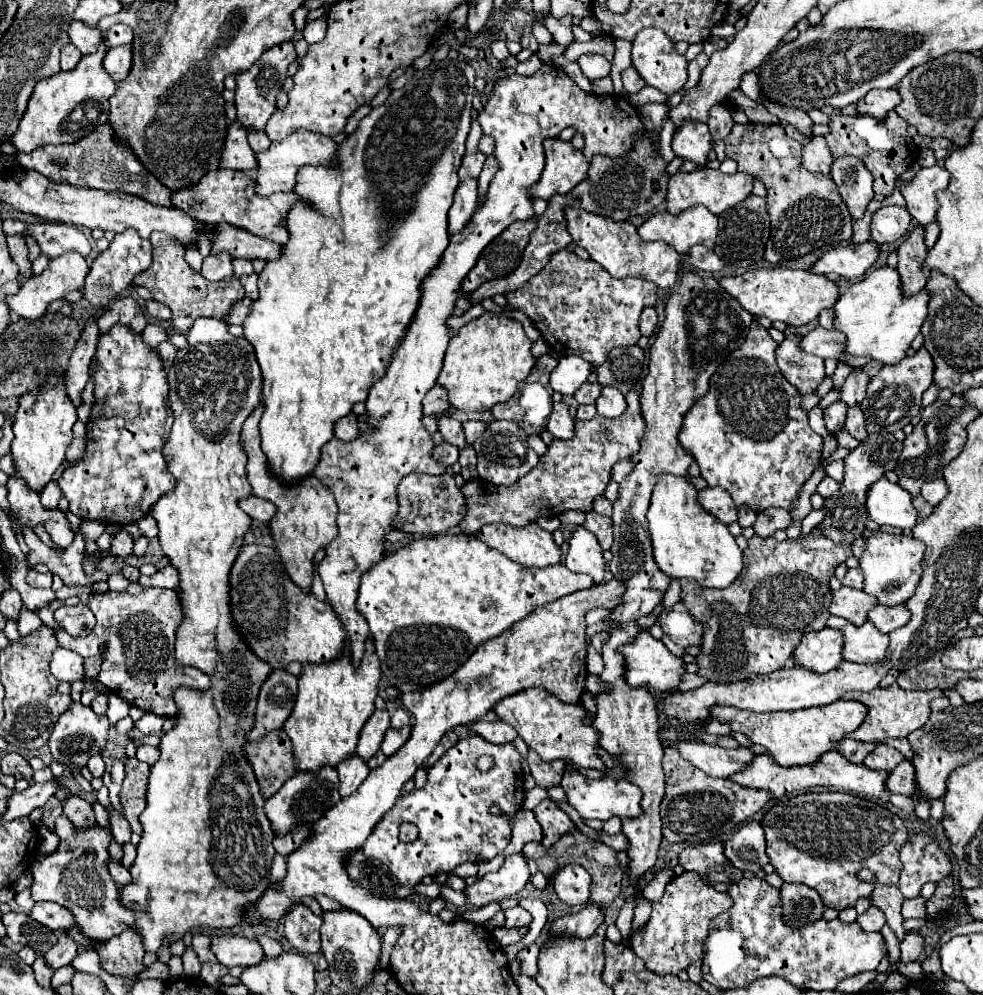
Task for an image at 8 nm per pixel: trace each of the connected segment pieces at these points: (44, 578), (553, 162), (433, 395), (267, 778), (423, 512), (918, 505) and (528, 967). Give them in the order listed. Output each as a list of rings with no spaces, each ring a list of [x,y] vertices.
[[[28,569],[28,573],[26,573],[26,583],[30,585],[30,587],[50,587],[52,585],[52,573],[48,571],[48,573],[38,573],[38,571],[34,571],[34,569]]]
[[[546,139],[546,167],[538,183],[530,187],[530,197],[540,197],[544,201],[552,199],[554,195],[566,195],[574,185],[582,183],[588,173],[588,161],[582,151],[574,149],[570,141]]]
[[[432,387],[428,393],[426,393],[426,397],[424,397],[424,401],[422,401],[422,411],[424,411],[424,415],[434,415],[434,413],[442,413],[442,411],[446,411],[450,405],[448,405],[448,399],[446,399],[446,391],[442,389],[442,387]]]
[[[282,729],[268,733],[264,739],[248,743],[244,747],[244,755],[254,769],[264,799],[274,795],[282,783],[296,773],[292,743]]]
[[[422,473],[406,475],[398,485],[398,517],[394,519],[394,527],[406,533],[418,535],[438,535],[456,527],[466,513],[466,499],[462,491],[456,487],[454,477],[450,473],[428,477]]]
[[[914,497],[912,503],[914,503],[914,509],[918,511],[920,519],[926,519],[926,517],[930,517],[934,513],[934,507],[928,501],[924,501],[922,497]]]
[[[534,943],[530,947],[524,947],[518,953],[516,959],[520,961],[520,975],[526,975],[530,979],[536,977],[536,973],[538,973],[538,953],[540,953],[540,949]]]

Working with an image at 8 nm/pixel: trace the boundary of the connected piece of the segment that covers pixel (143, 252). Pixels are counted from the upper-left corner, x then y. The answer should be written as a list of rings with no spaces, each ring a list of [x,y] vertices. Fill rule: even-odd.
[[[132,228],[117,234],[114,241],[110,243],[110,247],[92,261],[92,267],[90,267],[90,273],[86,275],[86,285],[84,285],[86,299],[94,307],[108,307],[132,283],[132,279],[150,265],[150,261],[152,261],[152,247],[148,239],[141,238]]]

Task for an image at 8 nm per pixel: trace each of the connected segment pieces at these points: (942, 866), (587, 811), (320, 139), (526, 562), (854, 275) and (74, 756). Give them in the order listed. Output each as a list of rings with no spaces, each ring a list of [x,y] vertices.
[[[914,833],[900,849],[900,861],[904,865],[898,889],[904,899],[920,895],[924,883],[942,881],[952,871],[952,857],[940,847],[940,841],[926,833]]]
[[[566,769],[560,785],[568,795],[568,803],[580,813],[582,819],[600,819],[600,821],[606,821],[610,817],[634,819],[642,813],[642,805],[640,805],[642,791],[638,791],[638,787],[634,787],[630,781],[624,781],[624,779],[620,779],[620,781],[616,781],[616,779],[592,779],[592,781],[588,781],[578,771]]]
[[[294,131],[284,141],[276,141],[270,145],[268,151],[256,153],[258,157],[258,177],[256,177],[256,191],[262,197],[268,197],[278,191],[294,191],[298,169],[304,165],[326,165],[336,167],[338,165],[338,143],[332,141],[328,135],[318,135],[314,131]]]
[[[494,523],[482,527],[478,537],[488,547],[524,567],[550,567],[560,563],[560,549],[556,547],[552,533],[540,529],[536,523],[528,523],[526,527]]]
[[[874,241],[862,245],[840,245],[822,255],[810,269],[818,275],[836,273],[846,279],[860,279],[880,257],[880,247]]]
[[[72,703],[70,709],[66,709],[60,719],[54,725],[54,731],[48,739],[50,751],[54,761],[64,763],[64,765],[74,765],[76,771],[80,771],[90,757],[100,755],[106,749],[106,737],[108,737],[108,717],[106,715],[96,715],[92,707],[86,707],[82,703]]]

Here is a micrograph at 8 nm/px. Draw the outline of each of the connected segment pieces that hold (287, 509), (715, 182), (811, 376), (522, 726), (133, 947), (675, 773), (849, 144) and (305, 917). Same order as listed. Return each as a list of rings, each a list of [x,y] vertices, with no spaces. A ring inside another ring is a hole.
[[[262,405],[256,407],[256,411],[244,421],[244,427],[242,427],[242,445],[250,457],[246,469],[248,469],[248,481],[252,485],[252,495],[264,497],[278,507],[278,513],[270,521],[274,545],[282,557],[282,563],[290,579],[304,591],[310,591],[312,579],[314,579],[314,555],[318,549],[330,545],[332,539],[336,539],[338,535],[338,527],[336,527],[338,507],[334,503],[332,493],[314,475],[302,479],[298,485],[282,485],[278,479],[270,475],[266,457],[260,449],[260,433],[258,433],[260,417],[262,417]]]
[[[708,167],[696,169],[692,173],[678,171],[668,181],[668,195],[666,195],[668,207],[666,209],[672,215],[680,215],[688,207],[704,205],[704,207],[708,207],[710,211],[714,211],[718,215],[718,213],[722,213],[722,211],[726,211],[726,209],[742,203],[742,199],[746,199],[746,195],[752,193],[752,187],[754,187],[754,177],[742,175],[740,171],[736,171],[732,175],[726,175],[726,173],[718,171],[718,169],[708,169]]]
[[[786,333],[784,341],[776,349],[776,359],[782,375],[788,383],[792,383],[802,397],[816,391],[816,387],[826,377],[824,373],[824,359],[816,355],[808,355],[798,347],[800,337],[792,337]]]
[[[524,689],[516,695],[510,695],[502,699],[494,707],[496,715],[510,723],[518,735],[538,751],[538,755],[544,761],[554,761],[554,759],[564,759],[576,767],[590,767],[590,769],[606,769],[606,763],[602,755],[598,753],[598,731],[594,731],[592,725],[586,725],[586,709],[580,703],[566,705],[554,695],[550,695],[546,689]]]
[[[122,931],[110,941],[94,943],[94,951],[98,951],[102,967],[114,975],[136,975],[144,969],[142,957],[144,947],[140,937],[134,931]]]
[[[674,747],[664,749],[662,767],[666,775],[666,793],[662,799],[662,831],[664,837],[672,843],[726,841],[772,799],[768,791],[738,787],[738,783],[730,779],[708,777],[704,771],[692,767],[692,763],[686,763],[686,759],[682,759]]]
[[[890,111],[884,119],[872,119],[870,115],[830,115],[830,133],[824,135],[832,157],[840,159],[840,157],[858,157],[868,171],[876,177],[873,180],[874,193],[880,195],[890,195],[894,191],[894,181],[898,175],[902,175],[914,161],[918,155],[918,147],[914,145],[912,137],[906,131],[906,121],[896,113]]]
[[[296,905],[284,917],[284,937],[300,953],[320,951],[320,925],[322,919],[306,905]]]

